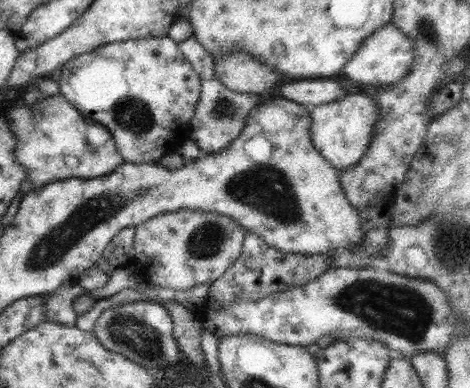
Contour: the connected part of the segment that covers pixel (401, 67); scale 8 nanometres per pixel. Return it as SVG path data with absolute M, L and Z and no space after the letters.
M385 23L382 27L376 28L364 45L361 45L359 52L353 55L346 66L343 66L341 74L347 80L361 84L391 85L401 82L401 78L405 78L413 70L415 58L417 56L414 42L392 23Z

